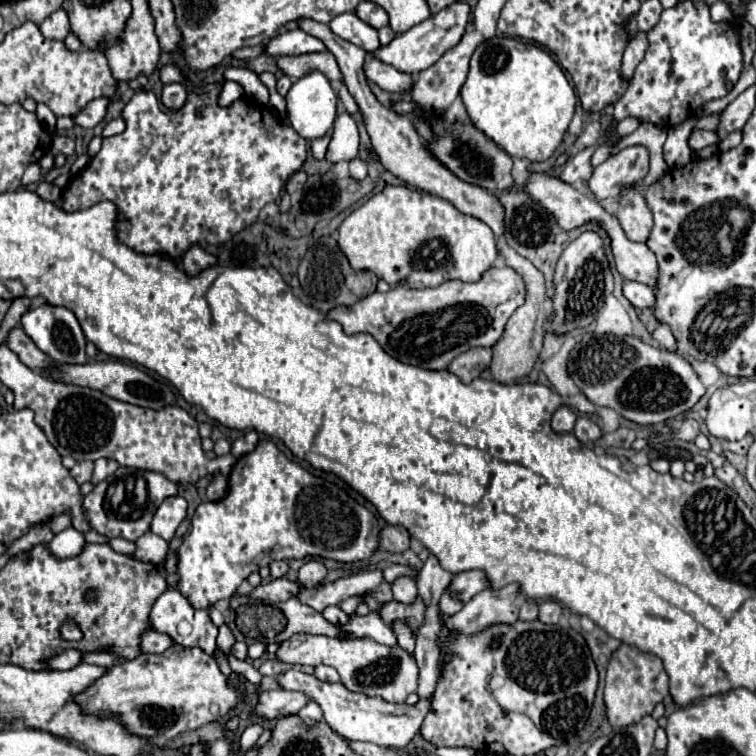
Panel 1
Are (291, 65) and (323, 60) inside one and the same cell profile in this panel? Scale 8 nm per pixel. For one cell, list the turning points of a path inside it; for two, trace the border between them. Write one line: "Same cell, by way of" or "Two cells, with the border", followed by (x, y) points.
Same cell, by way of (307, 62)

